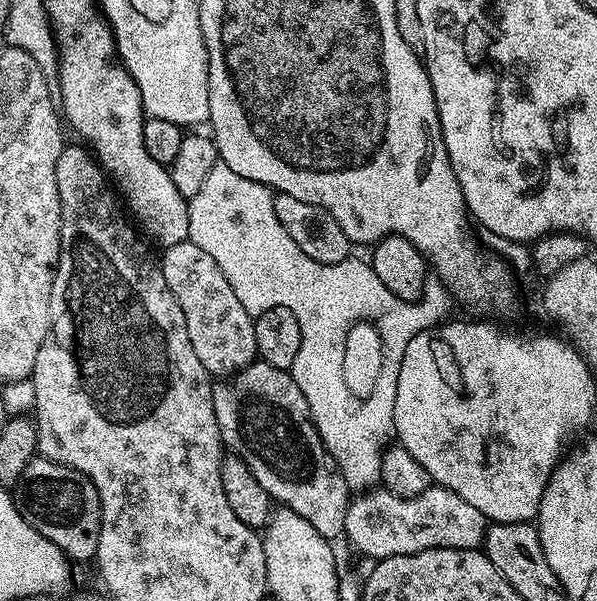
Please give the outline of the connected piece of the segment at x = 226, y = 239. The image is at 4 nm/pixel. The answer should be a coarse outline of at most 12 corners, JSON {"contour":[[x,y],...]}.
{"contour":[[222,163],[188,240],[259,315],[349,490],[380,480],[406,343],[454,301],[367,260],[318,263],[273,190]]}

